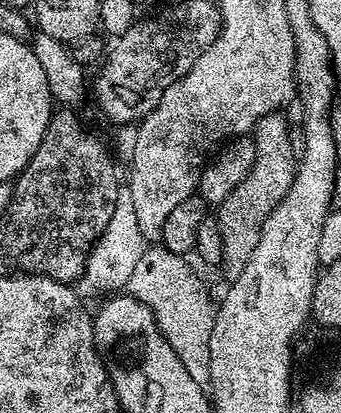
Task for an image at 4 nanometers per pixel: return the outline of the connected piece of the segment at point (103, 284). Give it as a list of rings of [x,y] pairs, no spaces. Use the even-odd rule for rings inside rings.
[[[127,186],[117,189],[114,208],[111,210],[109,223],[103,229],[91,252],[88,254],[87,263],[75,283],[74,289],[82,300],[96,298],[102,294],[108,296],[123,291],[138,258],[146,249],[146,240],[138,228],[138,220],[134,213],[133,196]]]

